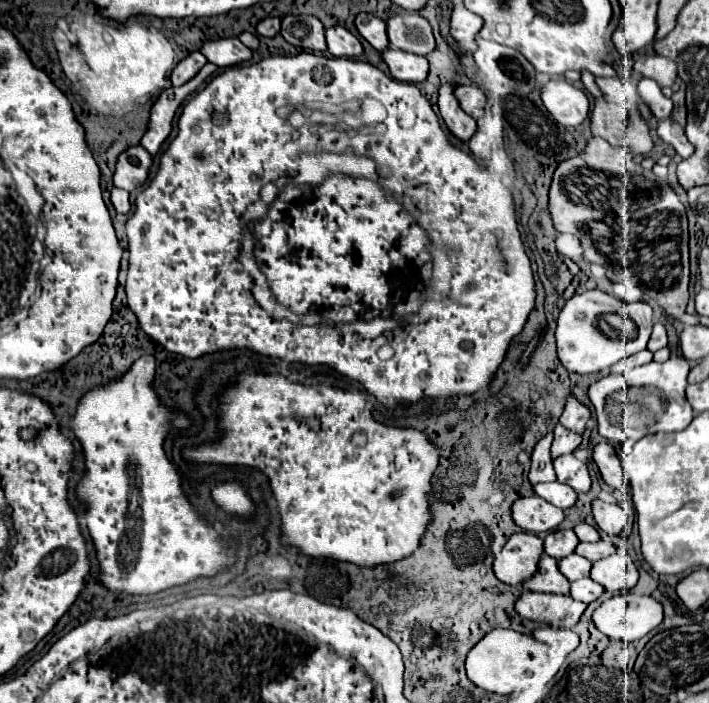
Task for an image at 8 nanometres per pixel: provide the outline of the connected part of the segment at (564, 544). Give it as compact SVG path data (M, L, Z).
M555 530L545 538L545 554L559 560L573 554L577 544L579 544L579 538L575 536L573 530Z

